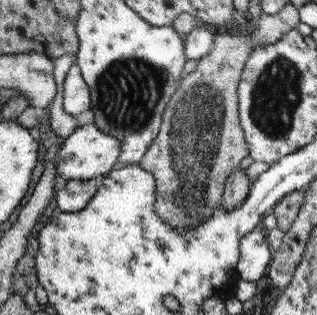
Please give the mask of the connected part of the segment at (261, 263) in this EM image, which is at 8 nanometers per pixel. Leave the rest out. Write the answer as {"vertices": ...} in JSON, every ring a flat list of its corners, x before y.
{"vertices":[[258,226,240,240,240,262,236,268,236,278,248,282,260,280,270,260,272,260,272,250,266,240,266,230]]}

